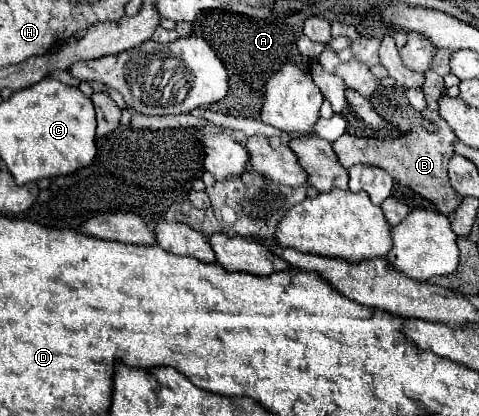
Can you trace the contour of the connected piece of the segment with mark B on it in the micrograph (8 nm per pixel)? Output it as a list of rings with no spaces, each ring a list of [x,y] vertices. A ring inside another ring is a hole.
[[[427,71],[425,83],[423,83],[423,93],[425,93],[427,109],[421,115],[427,117],[437,127],[435,131],[417,127],[397,139],[363,139],[363,137],[355,137],[355,135],[341,135],[333,143],[333,149],[343,167],[349,169],[351,165],[357,165],[357,163],[377,165],[377,167],[385,169],[387,173],[391,173],[393,179],[399,181],[401,185],[407,185],[421,197],[429,199],[441,213],[449,215],[457,209],[457,205],[461,203],[463,197],[457,191],[453,191],[453,187],[449,185],[449,179],[447,179],[447,165],[449,165],[449,159],[453,157],[453,141],[457,137],[451,131],[451,127],[447,127],[447,123],[443,123],[443,119],[437,113],[437,99],[439,99],[439,95],[445,93],[443,77],[437,75],[435,71]]]

